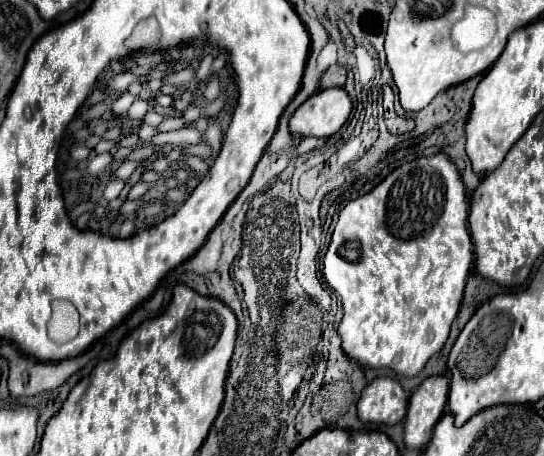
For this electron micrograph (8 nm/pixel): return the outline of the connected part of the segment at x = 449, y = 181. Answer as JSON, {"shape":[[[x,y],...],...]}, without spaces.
{"shape":[[[437,153],[433,157],[421,157],[413,163],[405,163],[399,169],[395,169],[391,175],[387,175],[385,181],[381,181],[373,191],[369,191],[367,195],[349,201],[341,211],[339,211],[339,221],[335,225],[327,255],[325,255],[325,279],[329,283],[329,287],[341,297],[343,301],[343,319],[339,323],[339,337],[341,337],[341,347],[347,353],[349,359],[365,365],[365,367],[389,367],[395,373],[401,373],[405,377],[415,377],[425,363],[429,361],[431,355],[435,355],[447,341],[449,337],[449,329],[451,323],[459,311],[461,299],[463,299],[463,291],[465,291],[465,281],[473,263],[473,243],[471,243],[471,235],[467,229],[467,195],[465,195],[465,185],[461,181],[461,175],[457,171],[457,167],[443,155]]]}

